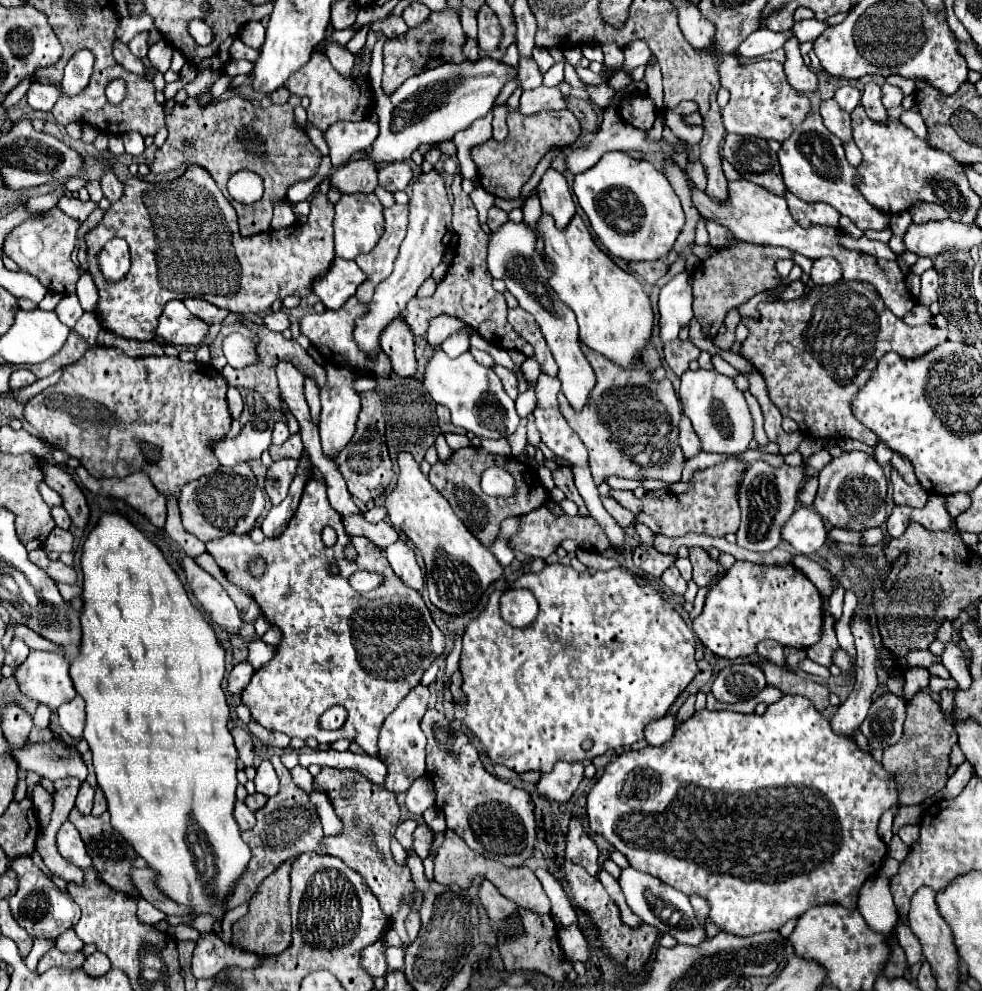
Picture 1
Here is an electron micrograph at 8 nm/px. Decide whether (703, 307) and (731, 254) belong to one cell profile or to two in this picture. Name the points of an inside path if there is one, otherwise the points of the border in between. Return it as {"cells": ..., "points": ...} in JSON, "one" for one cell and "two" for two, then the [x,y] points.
{"cells":"one","points":[[713,278]]}

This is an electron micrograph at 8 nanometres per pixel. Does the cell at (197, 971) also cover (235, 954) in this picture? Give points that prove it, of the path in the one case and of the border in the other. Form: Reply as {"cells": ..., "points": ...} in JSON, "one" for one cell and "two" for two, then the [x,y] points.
{"cells":"one","points":[[217,966]]}

